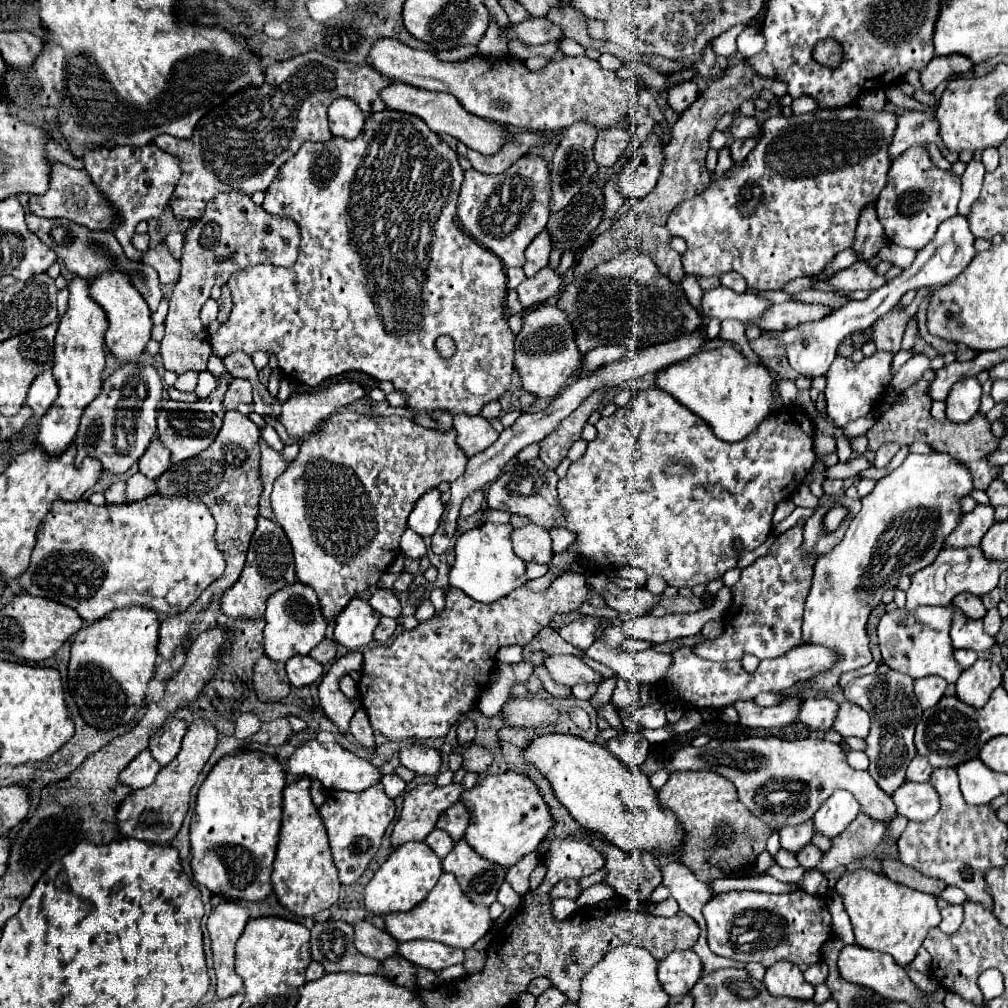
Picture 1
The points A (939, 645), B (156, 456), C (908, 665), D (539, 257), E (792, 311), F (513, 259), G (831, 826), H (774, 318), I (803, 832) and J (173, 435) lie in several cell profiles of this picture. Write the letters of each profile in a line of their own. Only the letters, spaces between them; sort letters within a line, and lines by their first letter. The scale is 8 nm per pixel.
A C
B
D
E H
F
G
I
J

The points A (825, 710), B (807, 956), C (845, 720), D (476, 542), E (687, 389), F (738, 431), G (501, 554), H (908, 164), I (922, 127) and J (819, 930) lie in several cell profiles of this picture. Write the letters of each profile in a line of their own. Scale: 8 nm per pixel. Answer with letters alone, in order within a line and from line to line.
A
B J
C
D G
E F
H
I

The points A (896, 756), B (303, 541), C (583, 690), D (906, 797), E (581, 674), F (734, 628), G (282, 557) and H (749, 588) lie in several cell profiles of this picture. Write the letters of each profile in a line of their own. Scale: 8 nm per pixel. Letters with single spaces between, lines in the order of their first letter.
A
B
C
D
E
F H
G

